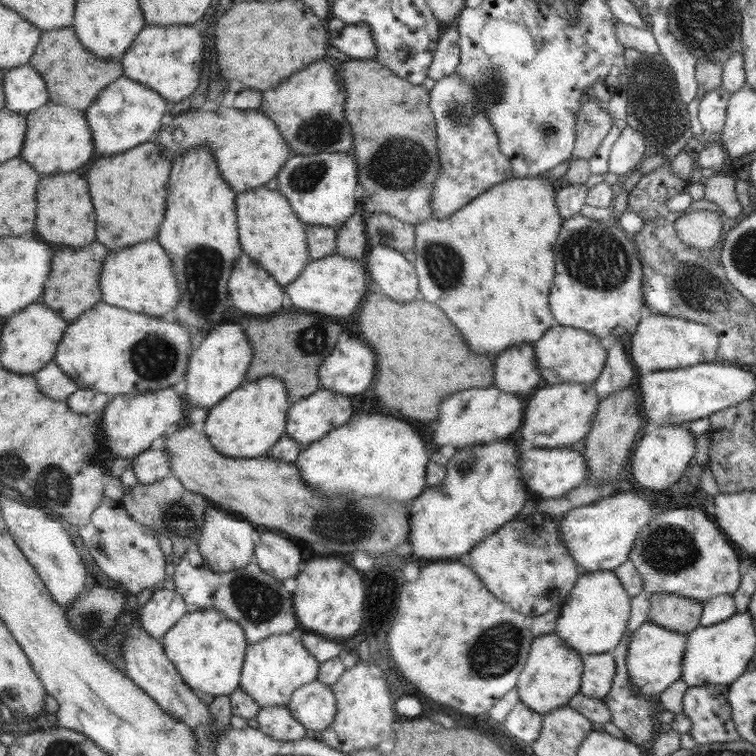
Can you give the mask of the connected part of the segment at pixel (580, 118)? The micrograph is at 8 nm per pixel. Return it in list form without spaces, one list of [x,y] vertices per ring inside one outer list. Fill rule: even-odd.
[[[597,100],[582,104],[575,114],[576,140],[573,158],[588,160],[614,125],[613,116]]]

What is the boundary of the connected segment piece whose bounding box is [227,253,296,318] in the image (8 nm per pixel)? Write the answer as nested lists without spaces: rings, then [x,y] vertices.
[[[242,253],[233,266],[227,289],[234,306],[240,312],[256,317],[269,317],[288,310],[296,310],[286,294],[284,286],[274,280],[274,277],[266,272],[253,258]]]

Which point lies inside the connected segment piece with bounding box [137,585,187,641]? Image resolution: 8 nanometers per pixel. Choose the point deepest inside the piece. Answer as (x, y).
(165, 607)

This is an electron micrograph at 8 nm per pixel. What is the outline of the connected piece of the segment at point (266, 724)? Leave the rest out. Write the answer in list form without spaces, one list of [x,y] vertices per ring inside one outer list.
[[[265,706],[257,712],[256,720],[258,729],[274,740],[294,742],[304,738],[307,730],[286,706]]]

